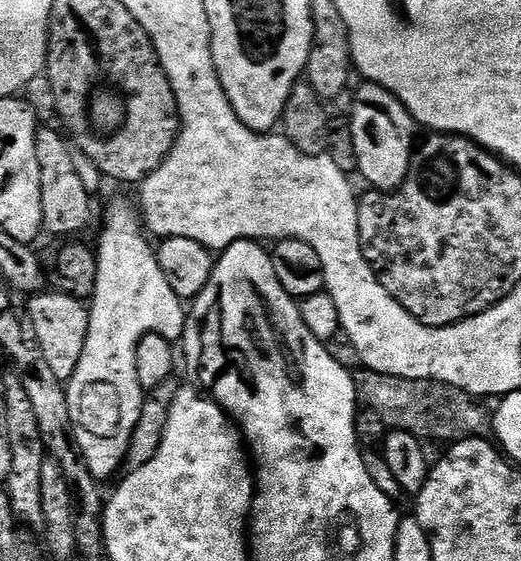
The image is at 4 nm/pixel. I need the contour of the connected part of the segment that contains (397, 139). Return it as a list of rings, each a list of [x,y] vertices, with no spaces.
[[[370,82],[360,83],[355,92],[355,101],[351,104],[351,144],[355,147],[355,160],[359,163],[359,172],[368,180],[372,189],[389,192],[400,188],[411,168],[411,128],[413,121],[405,106],[389,90]]]

